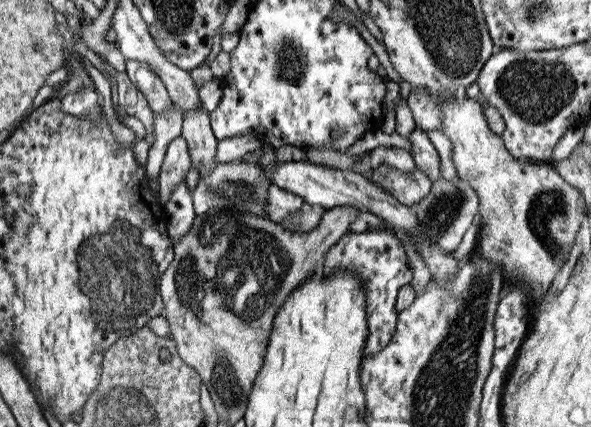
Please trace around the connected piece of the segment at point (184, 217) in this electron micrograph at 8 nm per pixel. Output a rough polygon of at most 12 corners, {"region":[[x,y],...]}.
{"region":[[185,180],[165,205],[166,230],[175,246],[197,215]]}

